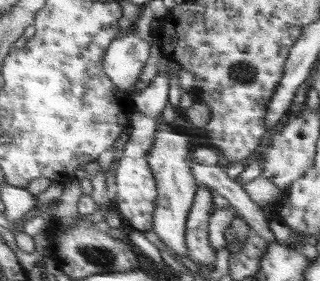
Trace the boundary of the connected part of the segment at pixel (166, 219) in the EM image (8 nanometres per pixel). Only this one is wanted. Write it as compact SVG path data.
M161 118L158 119L157 133L153 139L153 147L146 157L150 164L150 169L154 173L155 180L158 183L158 205L154 213L154 225L152 231L165 244L165 247L177 255L187 259L187 245L185 245L185 221L189 217L191 205L194 205L193 199L197 196L197 185L195 185L194 172L191 171L191 161L185 161L185 155L189 155L189 143L183 135L173 133L167 123L163 123Z

